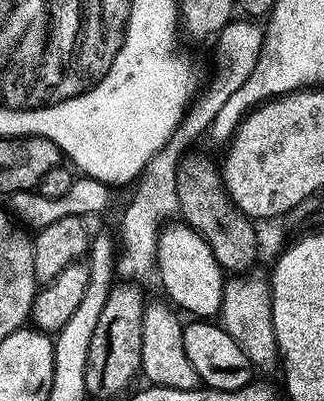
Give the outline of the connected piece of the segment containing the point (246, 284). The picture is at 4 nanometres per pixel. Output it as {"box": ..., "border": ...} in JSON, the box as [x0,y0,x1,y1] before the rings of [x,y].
{"box":[220,273,280,371],"border":[[[239,273],[230,276],[222,283],[222,308],[220,311],[220,324],[240,344],[244,356],[254,365],[255,371],[278,370],[280,355],[278,341],[272,320],[272,300],[270,299],[270,279],[264,273]]]}

